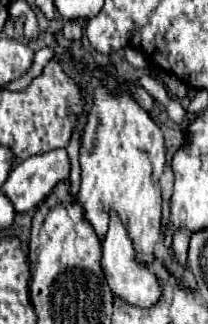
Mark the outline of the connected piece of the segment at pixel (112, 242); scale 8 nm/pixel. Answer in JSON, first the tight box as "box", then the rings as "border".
{"box":[102,212,162,308],"border":[[[110,212],[110,228],[102,242],[102,270],[106,274],[112,294],[116,298],[122,298],[124,302],[128,302],[132,306],[140,306],[140,308],[148,308],[148,306],[154,306],[156,302],[160,302],[160,294],[162,294],[160,280],[150,274],[148,266],[142,266],[136,262],[136,252],[132,248],[132,240],[128,238],[126,228],[122,226],[120,218],[114,212]]]}

